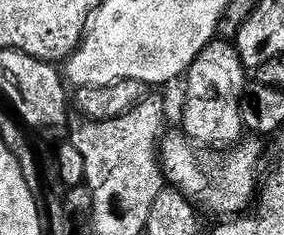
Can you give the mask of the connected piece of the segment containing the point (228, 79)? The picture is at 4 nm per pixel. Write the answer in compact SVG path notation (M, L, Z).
M213 39L196 55L185 74L187 90L183 93L183 125L181 125L182 132L186 133L192 142L200 146L203 144L230 147L240 140L244 128L239 102L243 100L243 94L249 84L247 76L249 76L248 70L230 40Z

